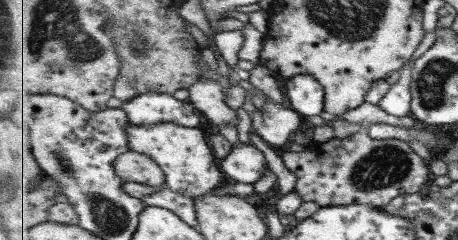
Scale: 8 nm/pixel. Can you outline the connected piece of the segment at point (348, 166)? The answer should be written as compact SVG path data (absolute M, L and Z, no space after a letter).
M363 130L344 139L315 142L305 151L288 150L281 156L298 176L294 191L302 201L316 201L324 208L353 204L380 208L398 197L422 191L433 177L426 160L407 141L376 139Z

